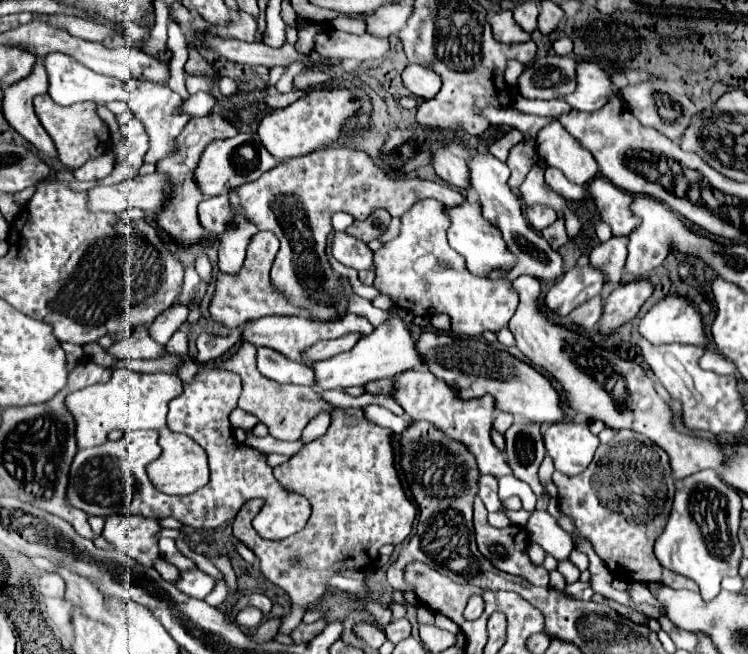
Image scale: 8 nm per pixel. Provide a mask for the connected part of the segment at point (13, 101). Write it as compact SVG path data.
M37 56L37 62L27 78L5 88L3 114L5 114L7 122L25 140L29 140L33 146L37 146L37 150L41 150L49 156L57 156L53 140L49 138L49 134L45 132L45 128L41 126L41 122L33 110L33 98L37 94L47 94L47 70L43 66L43 56Z

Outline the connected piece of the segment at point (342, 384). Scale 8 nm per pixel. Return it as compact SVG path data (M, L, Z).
M397 316L389 318L385 324L375 328L371 334L363 336L351 350L341 352L329 360L321 360L313 366L315 372L315 388L331 390L331 388L349 388L363 386L367 382L379 378L397 378L401 372L415 370L423 364L421 354L417 352L417 338L409 332L407 324Z

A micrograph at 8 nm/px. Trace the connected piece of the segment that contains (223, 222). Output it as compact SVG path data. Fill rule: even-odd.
M227 194L205 198L199 204L199 222L207 232L215 236L225 232L229 218L231 218L231 208L229 208Z

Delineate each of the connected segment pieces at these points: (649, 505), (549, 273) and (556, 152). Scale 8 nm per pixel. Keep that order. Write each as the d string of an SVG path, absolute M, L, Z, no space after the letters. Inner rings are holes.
M621 430L609 444L597 448L585 472L577 476L553 472L553 482L559 490L559 508L575 520L579 534L593 544L593 550L615 576L699 592L693 580L663 568L653 552L655 540L665 530L675 496L675 480L663 448L645 440L645 436L637 436L637 432Z
M469 148L469 156L471 156L471 160L469 160L471 188L477 192L477 198L479 198L481 206L483 206L483 216L485 216L485 220L491 226L499 228L507 248L517 256L517 262L509 270L495 268L489 274L489 280L507 280L507 282L513 282L521 274L531 274L537 280L545 280L545 282L555 282L555 280L563 278L563 274L565 274L565 270L563 270L563 256L557 250L553 250L547 244L547 240L537 230L533 230L531 224L525 220L521 196L519 196L517 190L509 188L509 184L507 184L507 180L509 180L507 164L499 162L489 152L481 152L477 148Z
M559 120L537 132L537 154L547 166L559 168L571 182L581 186L593 180L599 172L593 156L581 148L565 128L561 128Z

